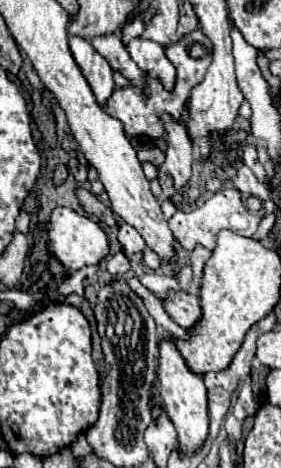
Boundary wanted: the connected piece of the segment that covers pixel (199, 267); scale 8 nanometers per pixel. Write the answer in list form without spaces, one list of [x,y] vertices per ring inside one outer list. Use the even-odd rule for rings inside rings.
[[[197,244],[197,248],[193,248],[191,252],[191,270],[193,270],[193,286],[201,284],[201,276],[203,276],[203,266],[207,262],[207,258],[211,256],[211,252],[207,248],[203,248],[201,244]]]

